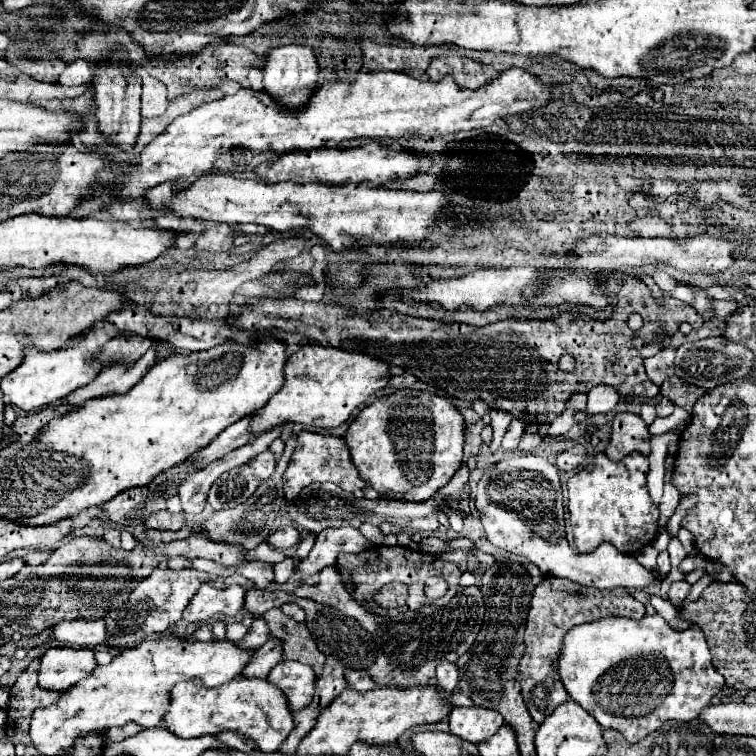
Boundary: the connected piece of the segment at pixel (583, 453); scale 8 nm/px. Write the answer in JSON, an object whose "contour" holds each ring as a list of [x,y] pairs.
{"contour":[[[573,443],[573,447],[569,447],[563,453],[557,453],[557,457],[555,457],[559,471],[573,471],[581,463],[585,463],[585,459],[587,459],[587,449],[579,443]]]}

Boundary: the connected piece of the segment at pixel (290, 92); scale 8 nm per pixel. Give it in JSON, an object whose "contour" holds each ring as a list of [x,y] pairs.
{"contour":[[[291,43],[277,49],[269,49],[265,57],[263,85],[265,85],[265,91],[271,93],[281,105],[287,105],[293,109],[305,105],[309,95],[313,93],[313,85],[317,85],[317,75],[319,75],[319,65],[315,59],[315,51],[307,45]]]}

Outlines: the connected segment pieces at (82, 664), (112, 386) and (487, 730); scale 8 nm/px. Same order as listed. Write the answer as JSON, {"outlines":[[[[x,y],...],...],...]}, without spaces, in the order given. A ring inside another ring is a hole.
{"outlines":[[[[51,647],[41,657],[39,669],[39,685],[43,689],[65,691],[69,685],[89,677],[89,673],[97,667],[95,653],[91,649],[75,649],[75,647]]],[[[149,349],[141,359],[137,359],[131,367],[127,363],[115,363],[107,369],[103,369],[89,385],[75,389],[69,397],[63,397],[63,405],[83,405],[87,399],[103,397],[111,393],[125,393],[129,391],[147,371],[147,367],[153,367],[157,355],[153,349]]],[[[453,707],[449,713],[451,733],[473,743],[485,741],[501,725],[503,717],[497,711],[485,707]]]]}

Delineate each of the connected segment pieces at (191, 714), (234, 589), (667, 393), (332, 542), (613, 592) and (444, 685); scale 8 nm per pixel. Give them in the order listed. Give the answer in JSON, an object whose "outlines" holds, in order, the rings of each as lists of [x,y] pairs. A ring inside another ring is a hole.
{"outlines":[[[[245,677],[241,681],[231,681],[213,689],[201,685],[201,681],[183,681],[173,685],[171,689],[171,705],[169,705],[169,711],[165,713],[163,725],[179,737],[201,737],[201,735],[215,735],[221,731],[237,731],[257,741],[261,751],[273,753],[273,751],[279,751],[281,743],[293,731],[293,711],[289,709],[281,689],[275,689],[275,685],[269,679]]],[[[203,583],[191,603],[183,611],[183,619],[187,623],[199,623],[207,621],[213,615],[227,615],[235,617],[245,603],[245,587],[241,585],[231,585],[225,589],[217,589],[209,583]]],[[[677,375],[669,377],[669,379],[661,385],[661,395],[667,397],[669,401],[673,401],[675,405],[685,407],[689,413],[693,411],[695,401],[697,401],[703,393],[705,393],[705,389],[695,387],[695,385],[689,385],[689,383],[681,381],[681,377],[677,377]]],[[[329,527],[317,533],[315,545],[311,553],[299,563],[299,573],[301,581],[305,581],[309,575],[321,571],[327,565],[333,565],[337,561],[339,553],[359,553],[373,546],[367,538],[361,537],[359,529],[355,527]]],[[[557,577],[557,585],[543,579],[531,599],[531,609],[525,627],[525,645],[527,651],[519,663],[519,681],[521,681],[521,695],[531,717],[541,723],[557,705],[569,699],[565,693],[565,685],[557,673],[557,657],[561,651],[561,641],[569,629],[579,623],[597,621],[601,617],[631,617],[641,619],[645,615],[645,605],[639,603],[629,591],[625,589],[593,589],[581,587],[569,579]]],[[[443,661],[443,663],[437,667],[437,685],[439,685],[443,691],[453,691],[453,689],[457,687],[457,681],[459,681],[457,665],[455,665],[455,663],[449,663],[449,661]]]]}

